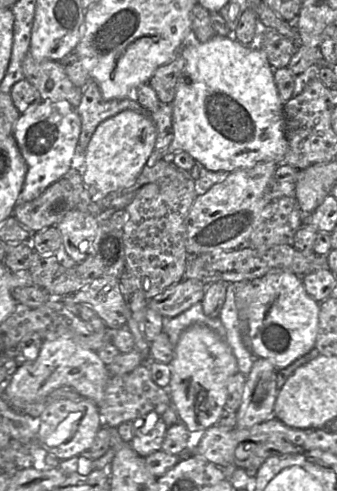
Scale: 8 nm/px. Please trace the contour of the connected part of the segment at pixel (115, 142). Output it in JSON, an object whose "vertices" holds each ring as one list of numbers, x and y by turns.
{"vertices":[[125,110,102,122,87,146,83,163,83,182,92,201,131,186,155,149,157,129,151,115]]}

